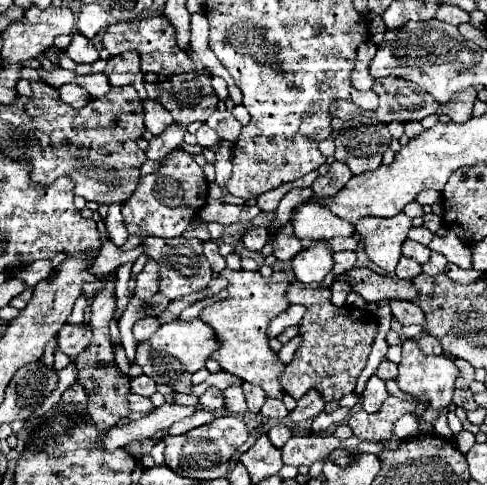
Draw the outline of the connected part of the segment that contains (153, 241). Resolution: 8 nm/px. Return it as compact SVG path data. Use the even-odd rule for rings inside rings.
M145 238L143 240L145 254L149 260L155 260L159 264L159 292L165 294L169 300L183 298L191 292L205 292L209 280L211 280L211 266L203 254L203 242L197 238Z

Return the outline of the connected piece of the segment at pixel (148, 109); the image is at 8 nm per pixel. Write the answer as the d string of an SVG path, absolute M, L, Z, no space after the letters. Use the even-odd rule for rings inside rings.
M145 100L145 128L159 136L169 124L173 124L171 114L157 100Z

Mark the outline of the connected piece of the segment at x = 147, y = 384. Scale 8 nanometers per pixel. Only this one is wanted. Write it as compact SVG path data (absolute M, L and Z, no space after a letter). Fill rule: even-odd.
M139 376L139 378L131 378L131 392L139 396L153 396L157 390L155 390L155 382L149 376Z

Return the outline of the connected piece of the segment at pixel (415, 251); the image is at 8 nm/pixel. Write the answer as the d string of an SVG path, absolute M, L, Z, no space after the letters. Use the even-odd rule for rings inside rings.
M407 240L407 242L403 244L403 256L407 256L407 258L415 258L417 262L425 264L425 262L429 262L429 256L431 256L431 250L429 250L427 246L419 244L419 242L413 242L413 240Z

